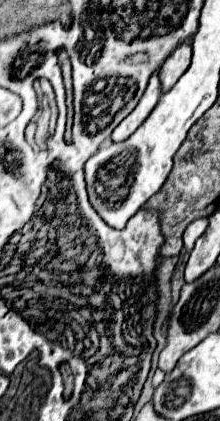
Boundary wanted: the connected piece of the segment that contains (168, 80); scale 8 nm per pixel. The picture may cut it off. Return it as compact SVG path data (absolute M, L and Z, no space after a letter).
M186 39L180 47L176 47L176 51L164 61L164 65L160 69L162 93L170 91L174 87L174 83L182 77L182 73L190 65L190 57L192 57L192 45L190 45L190 39Z

